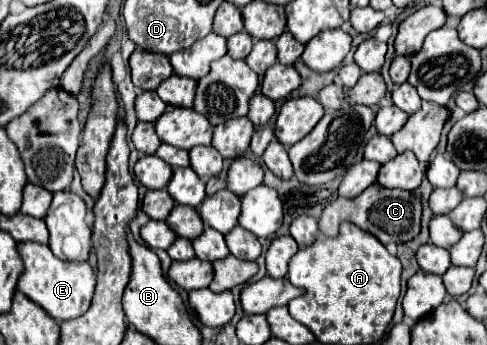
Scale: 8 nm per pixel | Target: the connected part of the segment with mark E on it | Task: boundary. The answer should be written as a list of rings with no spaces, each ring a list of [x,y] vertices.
[[[18,243],[20,257],[24,261],[24,273],[20,275],[18,289],[38,303],[52,319],[56,321],[70,321],[80,315],[84,315],[90,309],[92,297],[94,297],[94,285],[96,285],[96,275],[88,263],[72,263],[72,261],[62,261],[58,259],[48,245],[38,245],[38,243]]]

